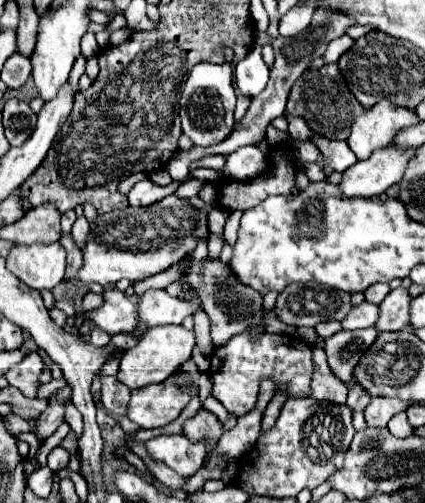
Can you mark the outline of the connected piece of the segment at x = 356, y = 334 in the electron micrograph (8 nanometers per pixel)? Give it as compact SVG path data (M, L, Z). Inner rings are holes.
M368 327L362 331L338 331L324 341L328 365L342 383L352 383L352 375L360 357L366 353L366 349L374 343L376 337L378 331L374 327Z

